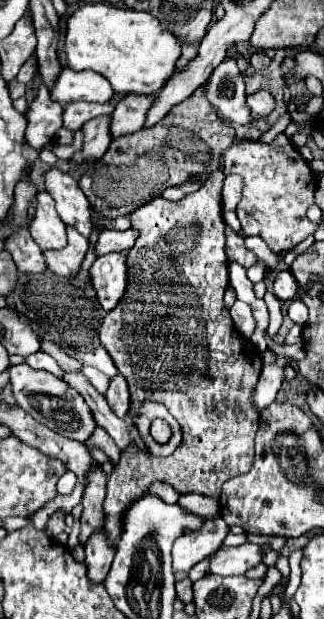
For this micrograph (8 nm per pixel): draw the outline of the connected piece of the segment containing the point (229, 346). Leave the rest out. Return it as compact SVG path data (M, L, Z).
M212 174L200 190L190 192L178 202L170 202L162 196L154 198L146 206L140 206L128 214L132 228L138 232L136 244L126 254L128 286L118 306L104 316L100 326L100 344L112 356L118 372L130 386L130 418L136 420L136 412L146 400L160 402L178 420L182 428L182 442L174 454L160 458L142 450L136 442L130 442L112 474L108 476L104 512L104 528L108 538L118 538L118 518L122 510L138 494L146 494L148 486L156 480L172 484L180 494L204 494L220 498L222 486L228 478L246 474L254 462L254 438L260 426L260 416L252 404L252 392L262 370L262 356L250 340L242 338L232 326L230 316L224 310L224 292L228 286L228 258L224 254L224 220L222 220L222 182L224 174Z

